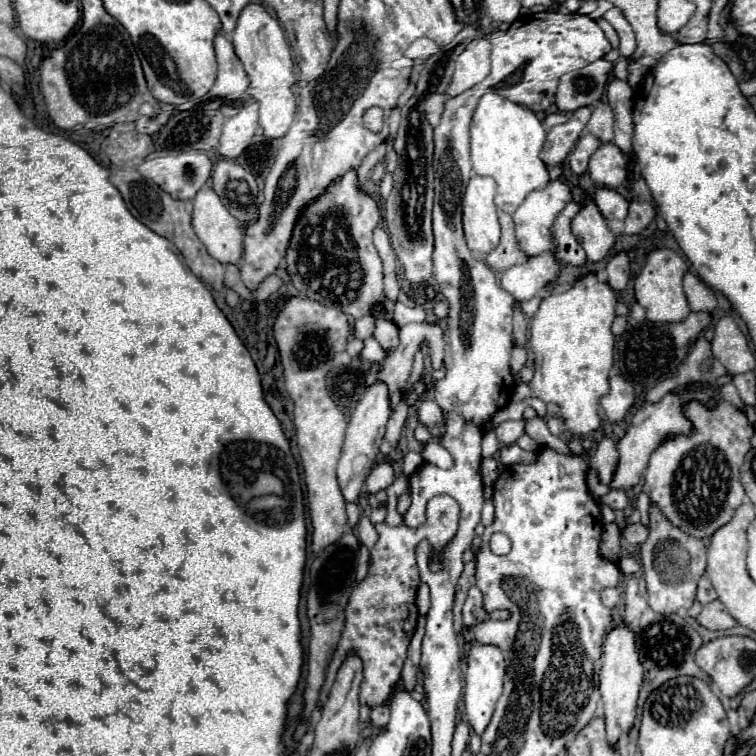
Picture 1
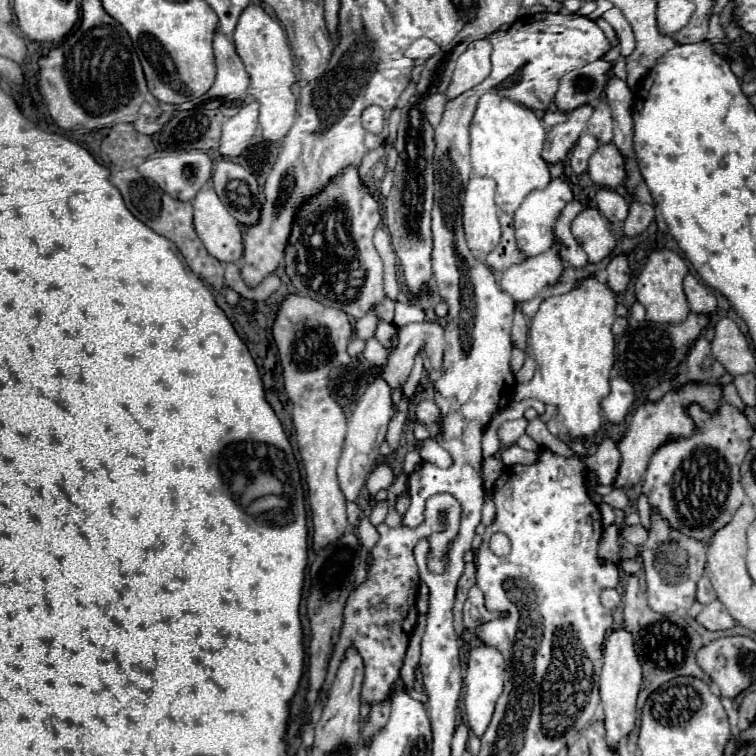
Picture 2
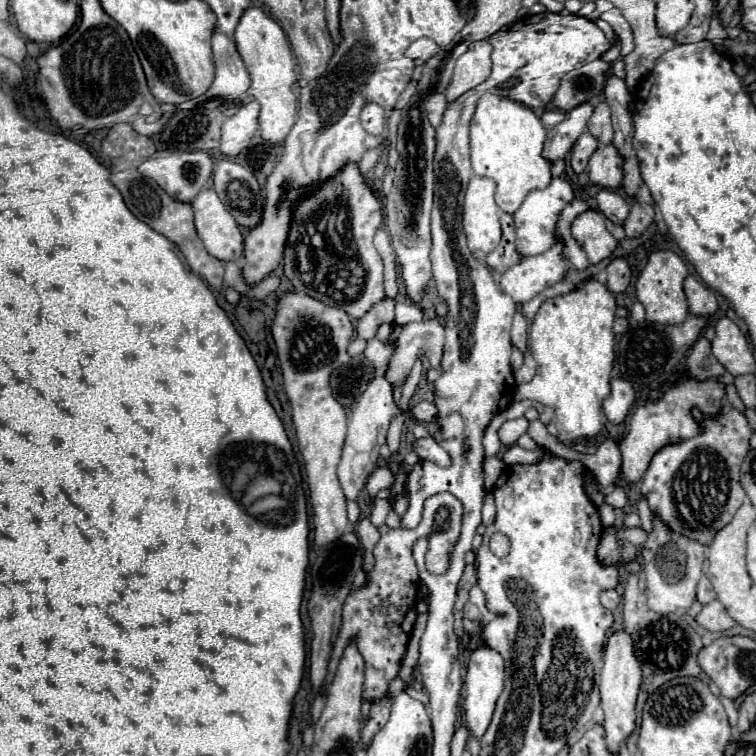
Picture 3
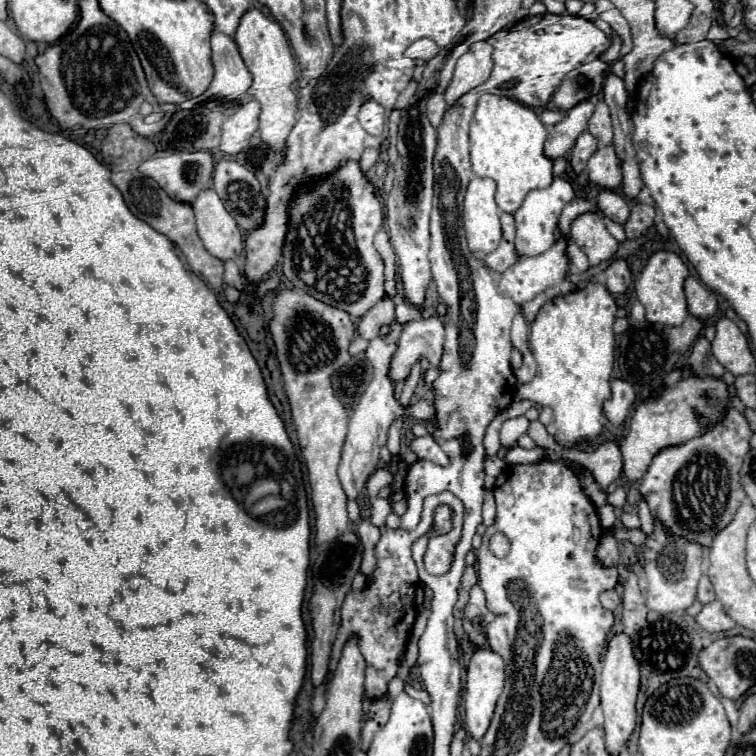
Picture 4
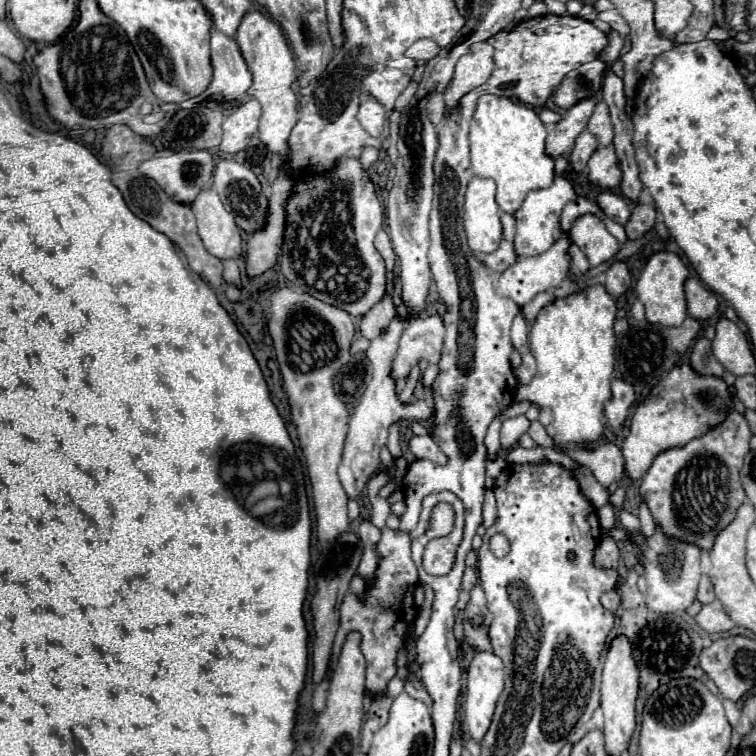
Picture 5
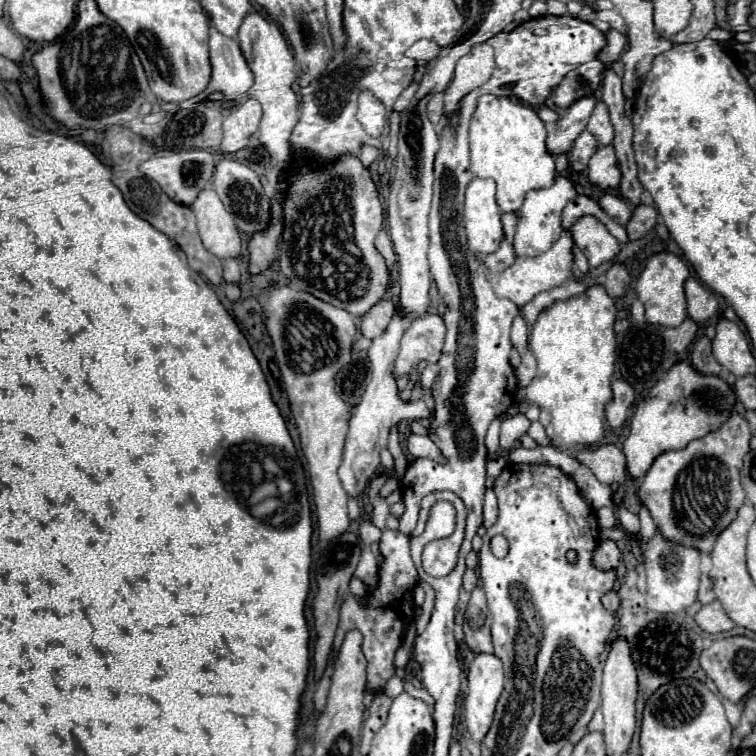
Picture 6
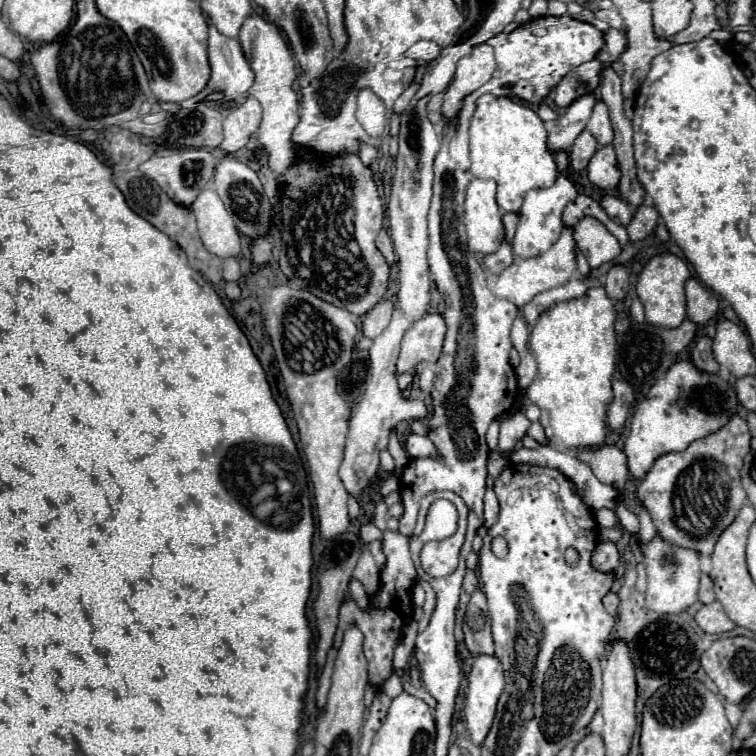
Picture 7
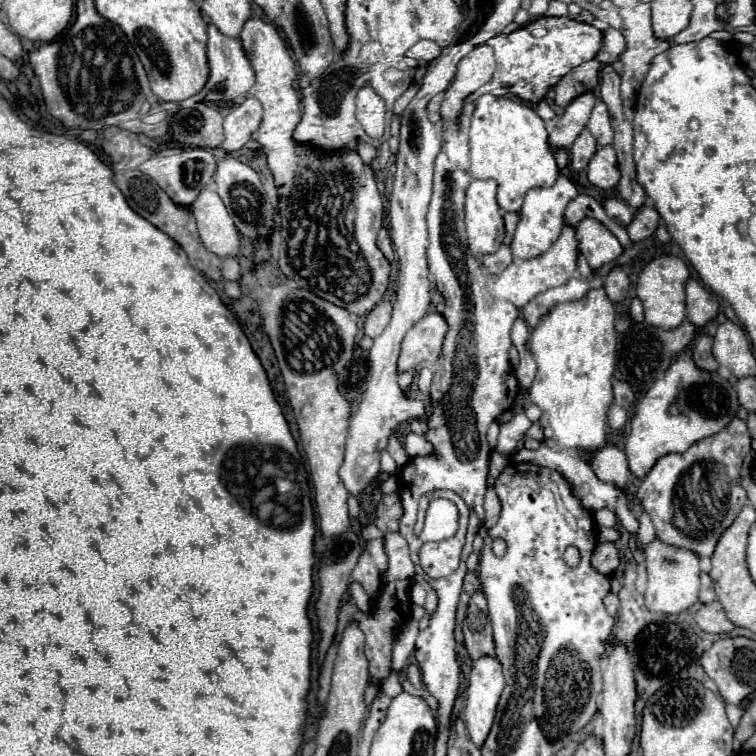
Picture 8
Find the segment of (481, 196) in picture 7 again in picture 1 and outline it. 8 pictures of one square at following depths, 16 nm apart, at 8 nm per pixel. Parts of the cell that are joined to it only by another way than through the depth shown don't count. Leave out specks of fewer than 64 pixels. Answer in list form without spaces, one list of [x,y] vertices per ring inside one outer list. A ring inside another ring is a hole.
[[[474,176],[468,182],[462,200],[462,224],[470,250],[488,254],[500,242],[498,210],[494,206],[496,180]]]

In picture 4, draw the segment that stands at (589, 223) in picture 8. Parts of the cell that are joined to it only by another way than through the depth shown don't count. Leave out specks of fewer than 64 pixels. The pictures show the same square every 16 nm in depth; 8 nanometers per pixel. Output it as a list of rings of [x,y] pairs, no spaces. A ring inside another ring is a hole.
[[[598,212],[580,214],[572,222],[572,238],[586,252],[592,266],[612,258],[618,248],[618,240],[606,230],[604,218]]]

